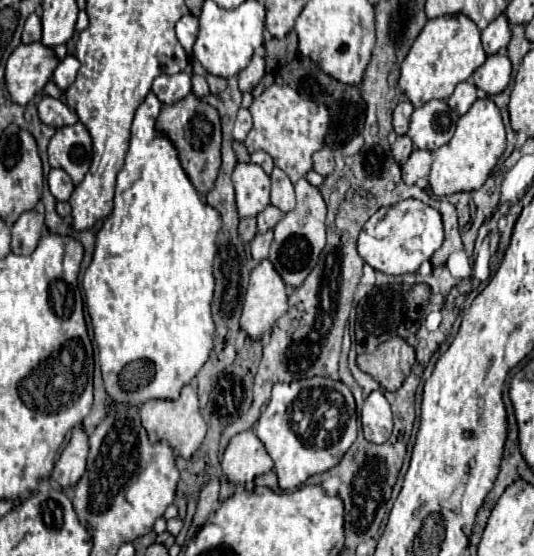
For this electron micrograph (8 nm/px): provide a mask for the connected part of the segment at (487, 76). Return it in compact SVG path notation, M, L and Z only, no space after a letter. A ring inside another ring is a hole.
M499 52L489 56L483 66L479 66L471 76L475 88L479 88L487 96L495 96L503 92L511 82L511 62L507 54Z

